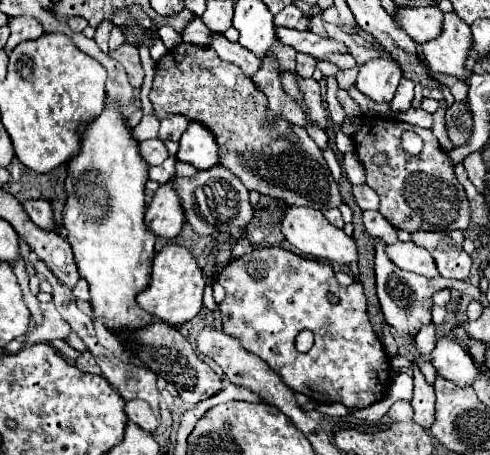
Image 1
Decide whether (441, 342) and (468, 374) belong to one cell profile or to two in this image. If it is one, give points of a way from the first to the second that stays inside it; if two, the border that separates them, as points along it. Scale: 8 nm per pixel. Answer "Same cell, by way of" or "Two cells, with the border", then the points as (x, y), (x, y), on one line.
Same cell, by way of (457, 358)

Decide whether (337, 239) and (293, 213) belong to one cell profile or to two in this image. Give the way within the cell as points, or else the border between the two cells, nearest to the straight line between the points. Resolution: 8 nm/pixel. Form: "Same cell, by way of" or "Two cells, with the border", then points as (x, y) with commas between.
Same cell, by way of (312, 233)

